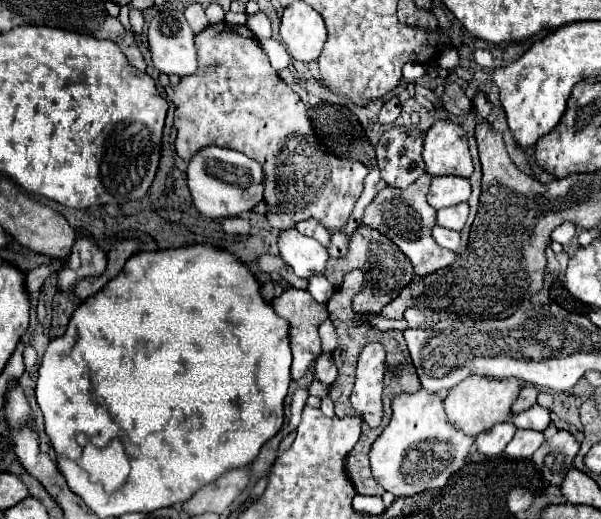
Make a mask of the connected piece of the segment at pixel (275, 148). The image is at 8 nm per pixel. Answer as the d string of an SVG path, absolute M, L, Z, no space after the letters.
M218 22L196 34L194 42L198 48L200 68L194 74L184 76L178 86L166 88L166 96L176 106L174 128L178 132L176 136L178 156L188 162L194 154L198 154L198 150L206 146L222 146L238 150L248 158L258 160L264 168L266 174L264 202L268 204L266 218L272 228L288 230L294 228L300 220L316 218L328 230L342 230L348 224L354 204L362 194L368 168L354 160L340 160L340 158L334 160L326 150L320 148L302 100L272 70L266 52L246 26Z

